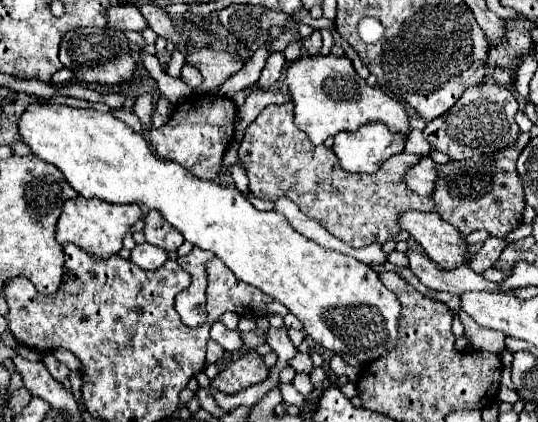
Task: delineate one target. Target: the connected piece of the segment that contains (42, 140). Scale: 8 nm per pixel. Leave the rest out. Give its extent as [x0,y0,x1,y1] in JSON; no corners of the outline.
[20,104,400,364]

